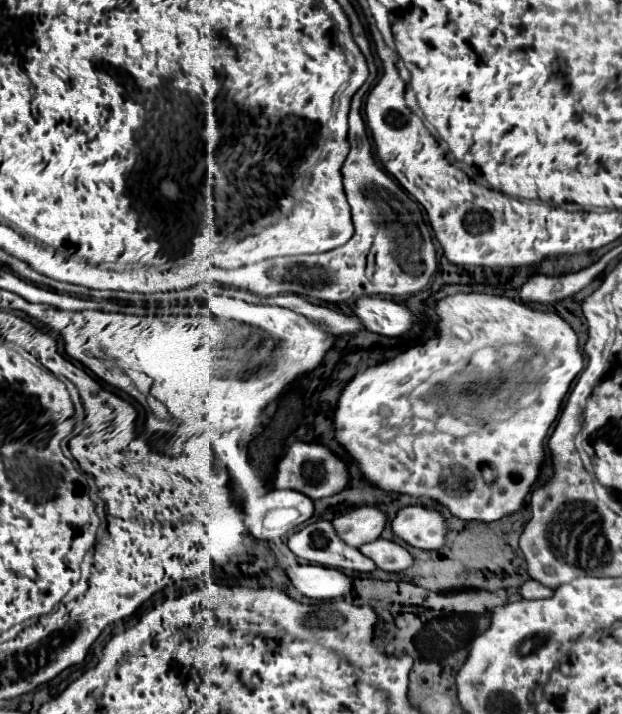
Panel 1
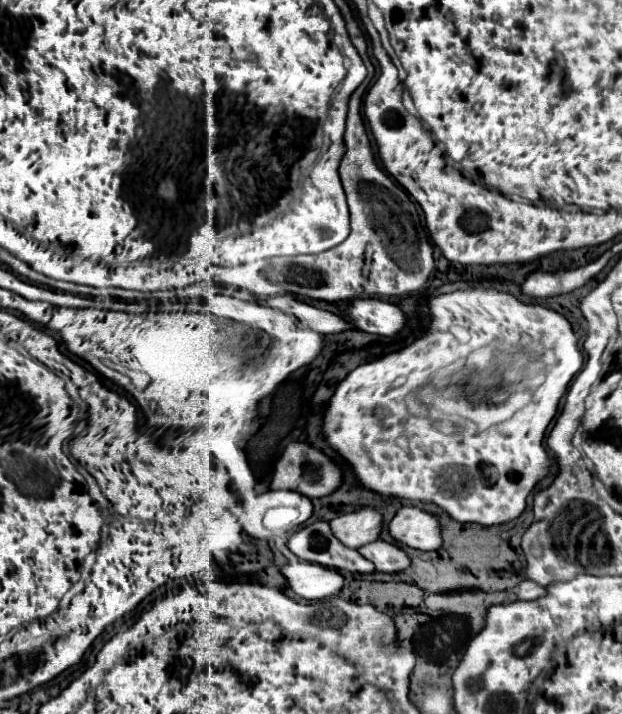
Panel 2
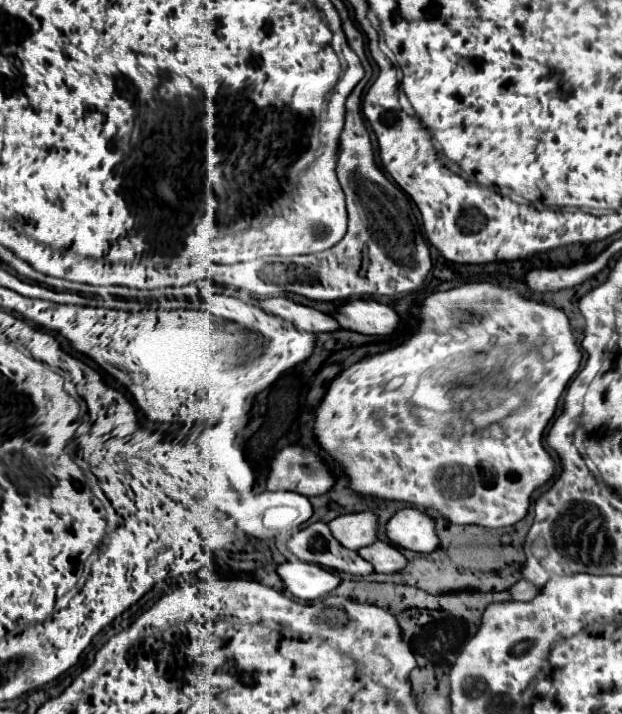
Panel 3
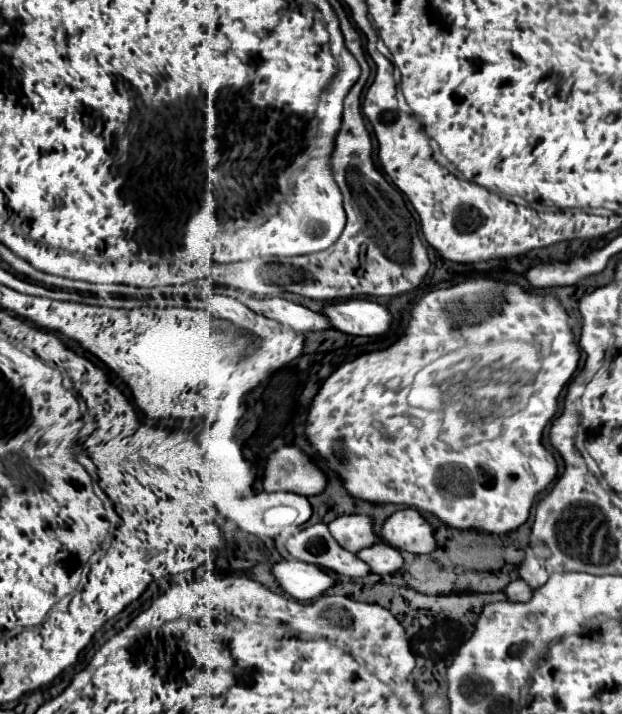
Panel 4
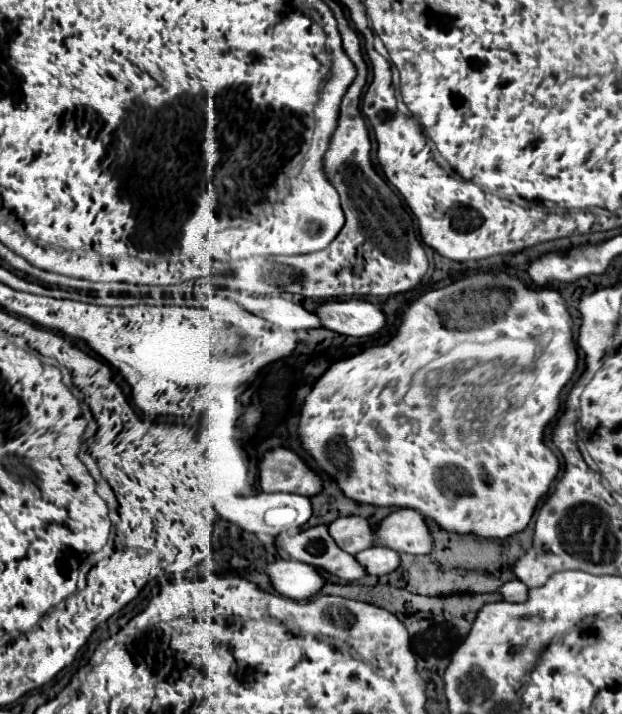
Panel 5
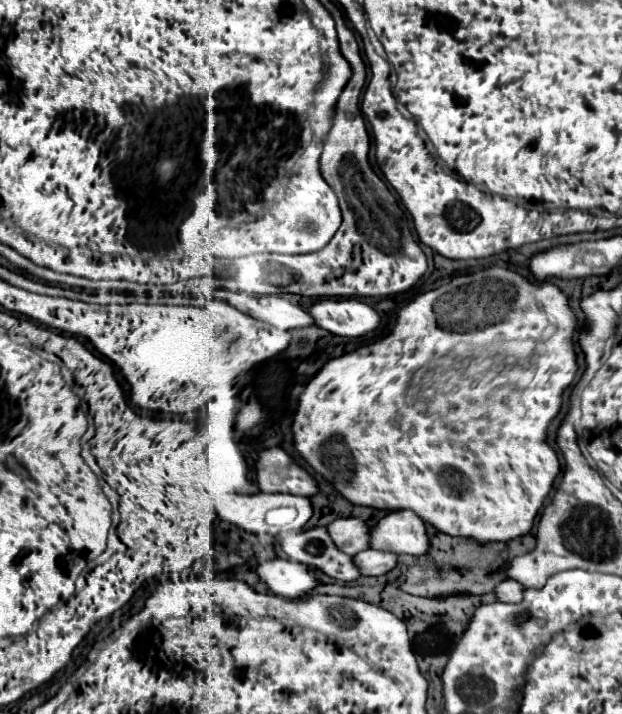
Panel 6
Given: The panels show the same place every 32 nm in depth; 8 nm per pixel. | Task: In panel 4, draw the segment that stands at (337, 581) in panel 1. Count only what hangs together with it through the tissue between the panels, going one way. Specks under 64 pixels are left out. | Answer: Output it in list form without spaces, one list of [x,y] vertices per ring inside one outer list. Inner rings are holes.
[[[284,560],[272,568],[282,590],[298,600],[316,600],[336,584],[328,572],[300,560]]]

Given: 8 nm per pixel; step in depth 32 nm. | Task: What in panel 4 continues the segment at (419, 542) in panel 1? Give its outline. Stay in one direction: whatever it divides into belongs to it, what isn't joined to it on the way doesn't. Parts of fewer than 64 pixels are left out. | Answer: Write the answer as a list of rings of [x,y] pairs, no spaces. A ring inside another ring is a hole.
[[[416,508],[396,510],[384,522],[382,538],[392,548],[412,554],[430,554],[436,548],[434,528]]]

